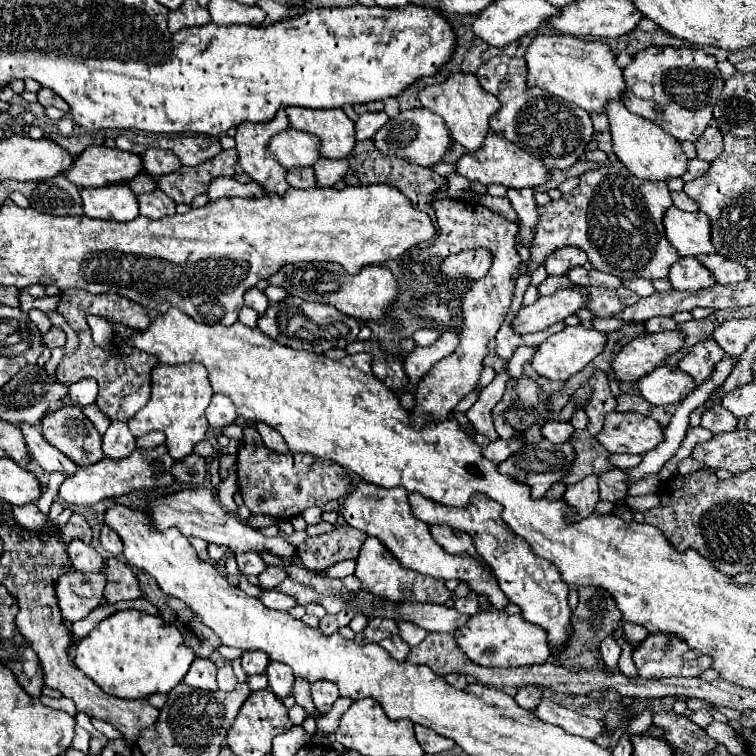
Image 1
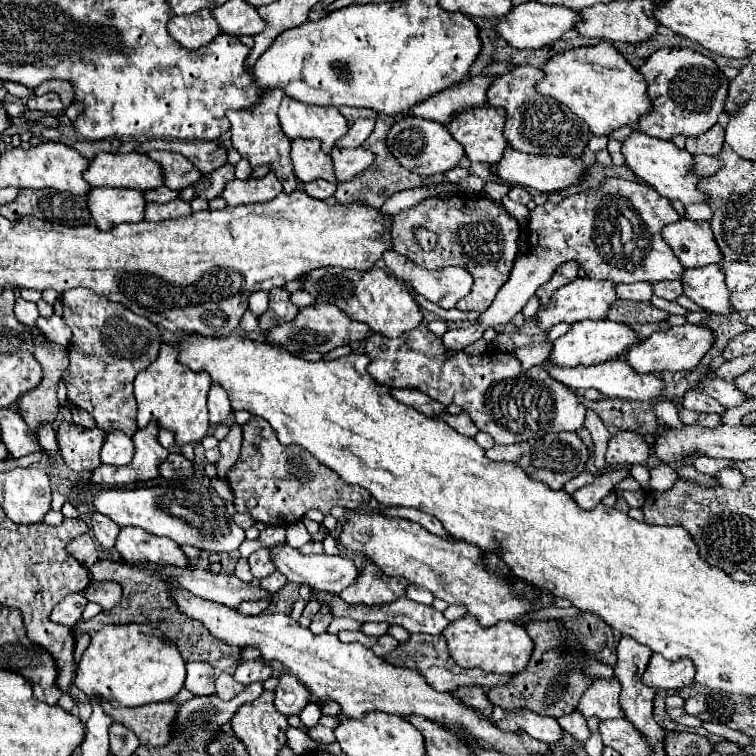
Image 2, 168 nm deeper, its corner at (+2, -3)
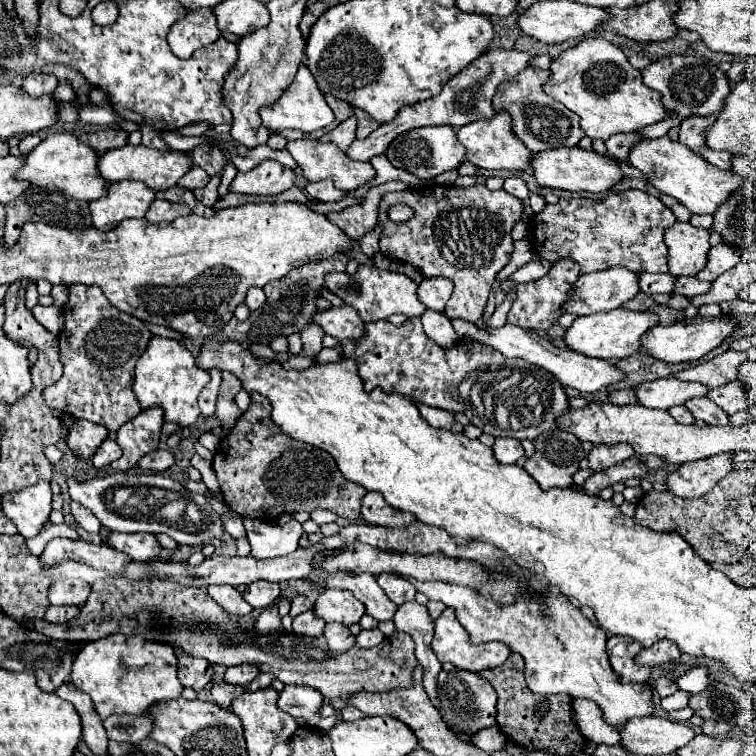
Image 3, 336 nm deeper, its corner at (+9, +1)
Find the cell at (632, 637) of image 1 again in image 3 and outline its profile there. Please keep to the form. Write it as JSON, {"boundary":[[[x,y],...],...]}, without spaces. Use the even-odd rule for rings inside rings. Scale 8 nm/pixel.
{"boundary":[[[609,637],[607,639],[607,653],[611,667],[615,673],[625,679],[625,683],[647,683],[651,669],[639,667],[635,663],[635,655],[643,649],[643,645],[631,637]]]}

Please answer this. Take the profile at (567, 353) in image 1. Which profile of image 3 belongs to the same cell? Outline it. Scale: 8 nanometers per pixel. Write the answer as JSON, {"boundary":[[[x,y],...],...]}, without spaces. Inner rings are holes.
{"boundary":[[[613,309],[609,313],[599,313],[599,315],[589,315],[589,317],[577,317],[573,325],[565,333],[565,343],[569,349],[595,357],[595,359],[627,359],[635,355],[641,349],[641,337],[659,323],[659,317],[651,311],[639,313],[639,311],[629,311],[629,309]]]}

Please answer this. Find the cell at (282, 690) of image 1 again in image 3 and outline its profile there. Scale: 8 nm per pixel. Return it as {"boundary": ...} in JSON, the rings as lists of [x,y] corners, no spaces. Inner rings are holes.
{"boundary":[[[285,685],[285,689],[279,693],[279,707],[293,717],[305,719],[311,727],[329,729],[333,725],[333,721],[325,723],[323,717],[319,715],[323,707],[323,695],[313,687]]]}

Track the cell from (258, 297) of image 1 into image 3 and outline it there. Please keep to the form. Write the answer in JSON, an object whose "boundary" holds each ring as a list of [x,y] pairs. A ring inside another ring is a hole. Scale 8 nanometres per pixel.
{"boundary":[[[251,289],[251,291],[247,291],[245,303],[247,303],[247,307],[253,309],[253,311],[255,311],[257,307],[261,307],[261,305],[265,303],[265,293],[263,293],[263,289]]]}

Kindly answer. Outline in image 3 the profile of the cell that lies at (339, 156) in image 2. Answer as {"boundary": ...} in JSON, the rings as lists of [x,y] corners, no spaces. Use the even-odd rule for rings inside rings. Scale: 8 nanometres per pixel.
{"boundary":[[[489,49],[489,51],[485,51],[471,65],[467,65],[459,75],[455,75],[451,81],[447,81],[447,85],[443,87],[443,91],[439,95],[435,95],[433,99],[427,99],[423,103],[403,107],[391,123],[381,125],[367,139],[355,139],[355,143],[349,147],[347,155],[351,159],[357,159],[357,161],[369,161],[373,155],[385,153],[389,143],[405,131],[419,129],[419,127],[433,127],[433,125],[463,127],[467,123],[479,121],[479,119],[491,119],[491,115],[495,115],[495,111],[491,107],[491,99],[493,99],[497,87],[503,81],[509,81],[515,75],[519,75],[529,65],[531,59],[533,59],[531,53],[523,53],[517,49]]]}

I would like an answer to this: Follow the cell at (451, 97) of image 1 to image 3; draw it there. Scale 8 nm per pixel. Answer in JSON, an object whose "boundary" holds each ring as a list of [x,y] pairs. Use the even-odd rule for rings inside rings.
{"boundary":[[[507,111],[495,113],[493,119],[481,119],[457,129],[459,141],[467,147],[467,161],[481,169],[505,169],[505,171],[527,171],[535,153],[527,151],[523,143],[511,131],[511,115]]]}

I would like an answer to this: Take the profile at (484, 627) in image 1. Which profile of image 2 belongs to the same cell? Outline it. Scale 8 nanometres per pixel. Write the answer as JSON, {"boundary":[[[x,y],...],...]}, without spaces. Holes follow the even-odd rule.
{"boundary":[[[470,613],[460,617],[458,621],[452,621],[446,627],[444,637],[448,641],[450,657],[460,667],[464,667],[464,669],[478,667],[486,673],[518,673],[518,671],[524,671],[526,663],[530,661],[530,651],[534,649],[530,635],[526,633],[524,627],[518,627],[518,623],[502,621],[502,623],[496,623],[494,627],[482,627],[478,623],[478,619],[474,619],[474,615],[470,615]]]}

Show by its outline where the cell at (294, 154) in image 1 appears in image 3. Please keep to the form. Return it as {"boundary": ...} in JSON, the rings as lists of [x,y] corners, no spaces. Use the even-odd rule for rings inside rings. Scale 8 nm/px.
{"boundary":[[[299,139],[299,141],[289,141],[287,143],[287,151],[299,163],[299,167],[301,167],[301,171],[303,171],[303,175],[305,175],[307,181],[331,179],[337,189],[341,189],[341,191],[355,191],[355,189],[367,185],[375,177],[375,169],[373,169],[371,163],[349,159],[339,147],[335,147],[335,143]]]}

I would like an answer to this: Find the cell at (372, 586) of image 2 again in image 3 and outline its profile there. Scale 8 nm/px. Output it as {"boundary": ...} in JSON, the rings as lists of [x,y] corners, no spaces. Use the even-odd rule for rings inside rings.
{"boundary":[[[327,589],[321,593],[313,607],[315,615],[327,623],[343,623],[345,627],[357,623],[365,615],[365,607],[351,591]]]}

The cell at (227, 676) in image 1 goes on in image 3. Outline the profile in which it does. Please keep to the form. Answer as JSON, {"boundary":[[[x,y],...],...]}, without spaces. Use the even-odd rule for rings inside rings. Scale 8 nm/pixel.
{"boundary":[[[213,683],[211,687],[211,697],[213,701],[223,707],[223,709],[229,709],[233,699],[237,699],[239,695],[243,695],[245,689],[243,687],[237,687],[237,685],[229,685],[229,683]]]}

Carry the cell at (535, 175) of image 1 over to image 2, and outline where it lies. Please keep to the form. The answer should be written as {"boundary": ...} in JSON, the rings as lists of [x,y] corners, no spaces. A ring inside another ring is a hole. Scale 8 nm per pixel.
{"boundary":[[[506,147],[504,149],[504,159],[500,159],[492,173],[496,177],[500,177],[502,181],[506,181],[508,185],[522,185],[526,189],[536,189],[542,193],[554,193],[560,189],[566,189],[570,185],[576,185],[580,181],[580,175],[584,171],[584,165],[580,159],[572,159],[572,157],[542,157],[542,155],[528,155],[528,153],[520,153],[514,147]]]}

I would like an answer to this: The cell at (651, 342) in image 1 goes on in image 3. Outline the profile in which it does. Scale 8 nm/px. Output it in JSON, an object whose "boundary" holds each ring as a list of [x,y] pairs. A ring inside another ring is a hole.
{"boundary":[[[693,317],[693,319],[683,319],[679,323],[673,323],[669,327],[657,325],[651,331],[647,331],[641,341],[643,341],[643,349],[659,361],[687,363],[687,361],[697,361],[703,355],[707,355],[709,351],[713,351],[715,347],[719,347],[723,343],[723,339],[727,339],[735,333],[735,329],[737,329],[737,325],[725,317],[715,317],[715,319]]]}

